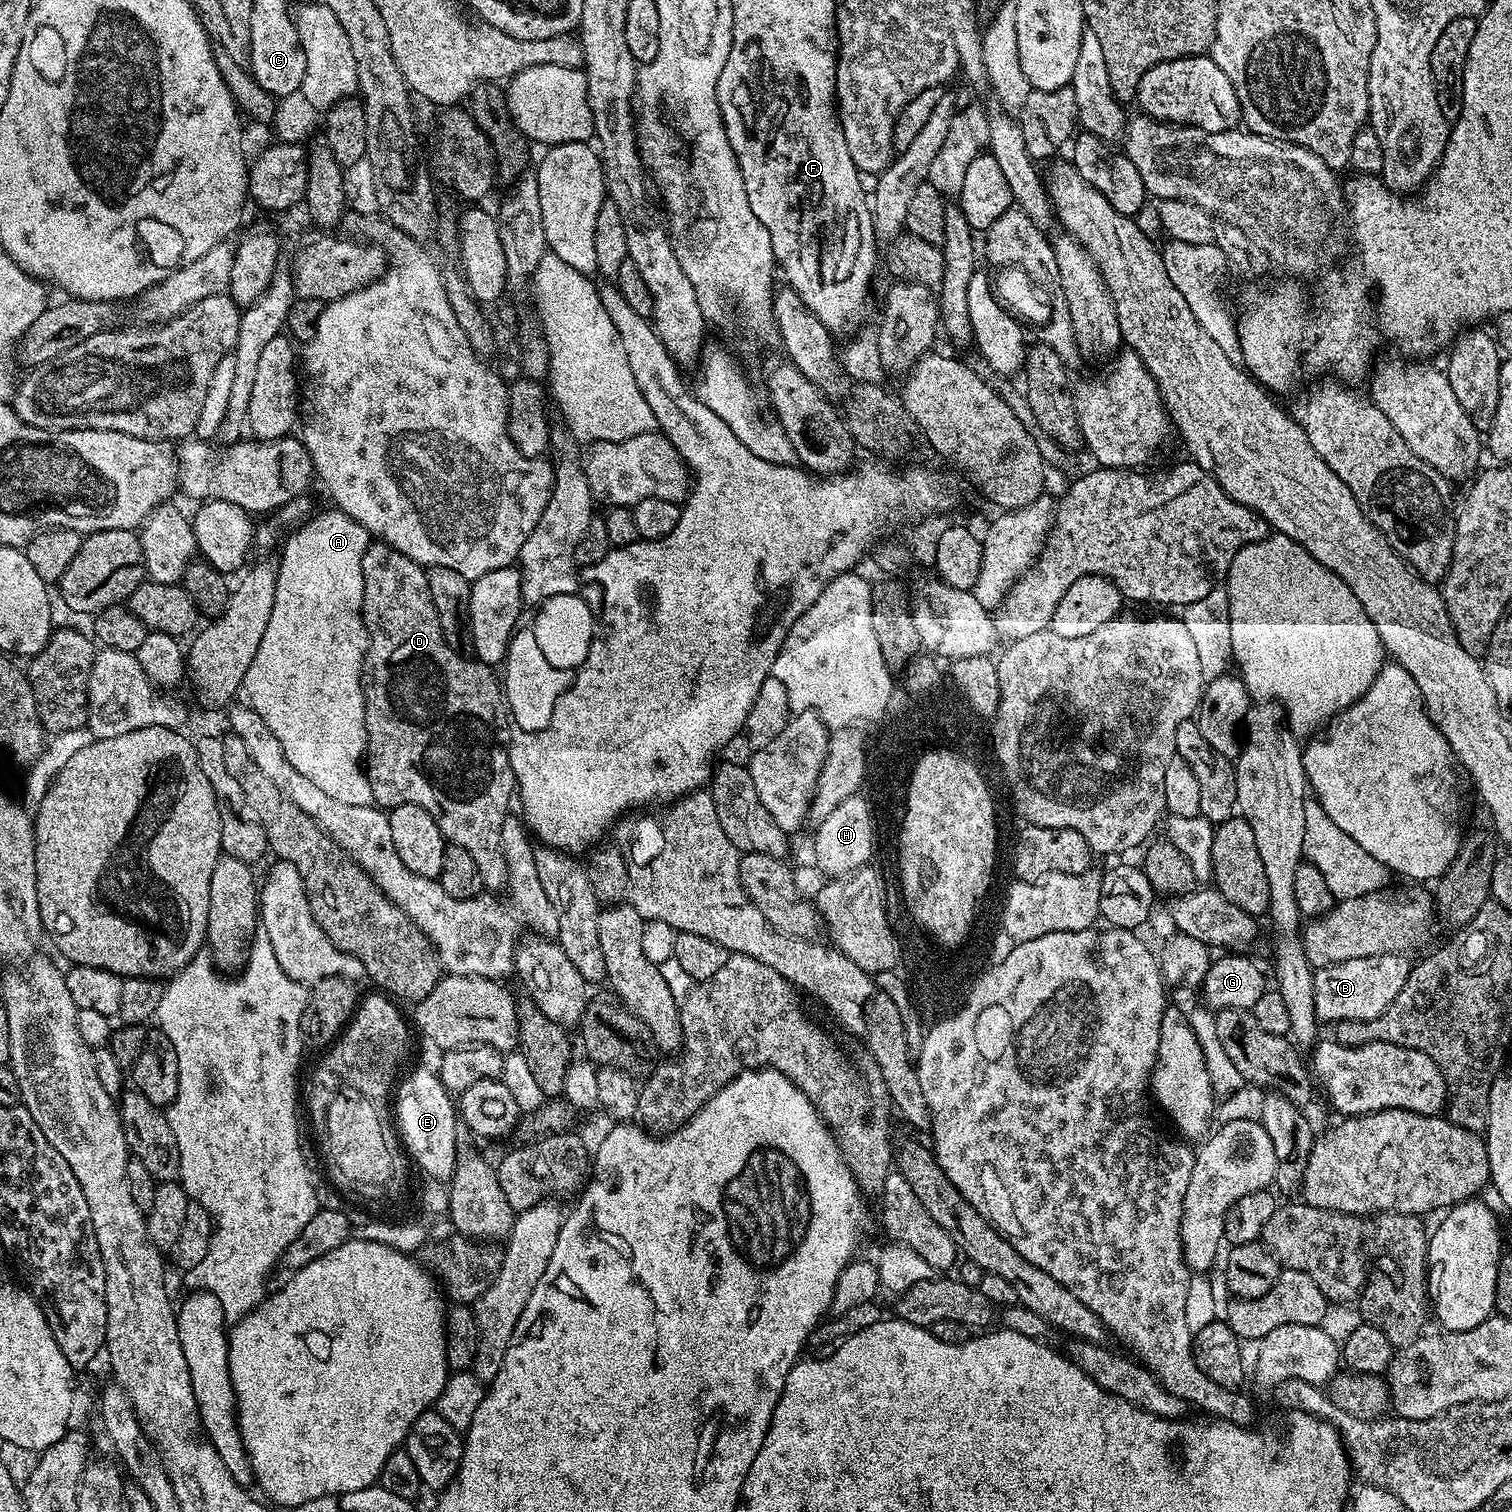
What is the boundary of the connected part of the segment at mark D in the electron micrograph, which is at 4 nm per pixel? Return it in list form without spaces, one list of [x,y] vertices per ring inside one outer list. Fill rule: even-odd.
[[[372,542],[362,558],[362,582],[364,583],[364,627],[368,630],[368,649],[364,655],[362,683],[364,685],[364,725],[368,742],[366,745],[366,775],[370,782],[373,801],[385,810],[391,810],[403,804],[422,806],[426,814],[438,822],[438,830],[442,830],[448,844],[462,846],[474,858],[478,866],[478,874],[482,874],[485,889],[500,890],[508,883],[508,867],[502,850],[502,822],[509,815],[508,803],[513,803],[516,775],[512,773],[512,761],[508,757],[510,743],[510,713],[506,703],[502,680],[494,673],[493,665],[483,664],[479,658],[469,658],[453,650],[442,634],[442,626],[438,618],[438,610],[434,606],[434,598],[430,594],[430,582],[427,571],[414,563],[406,554],[394,550],[389,544]]]

